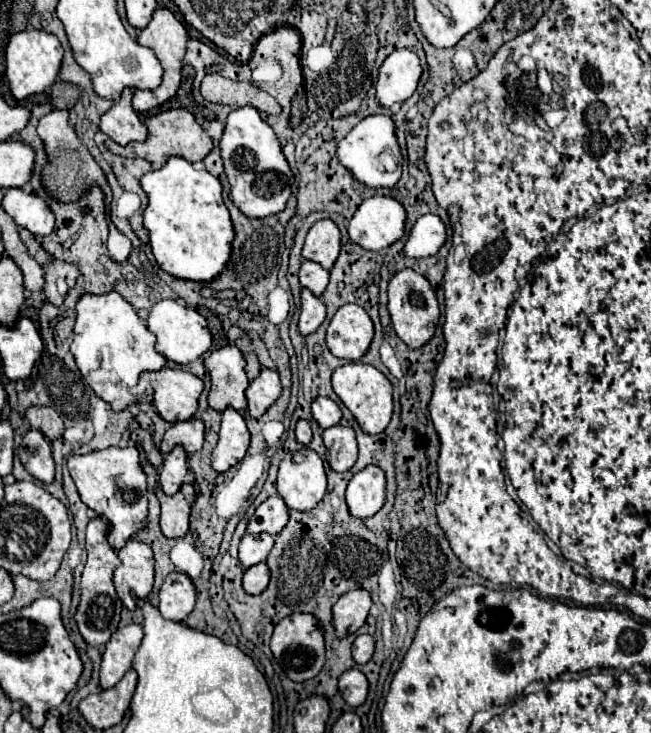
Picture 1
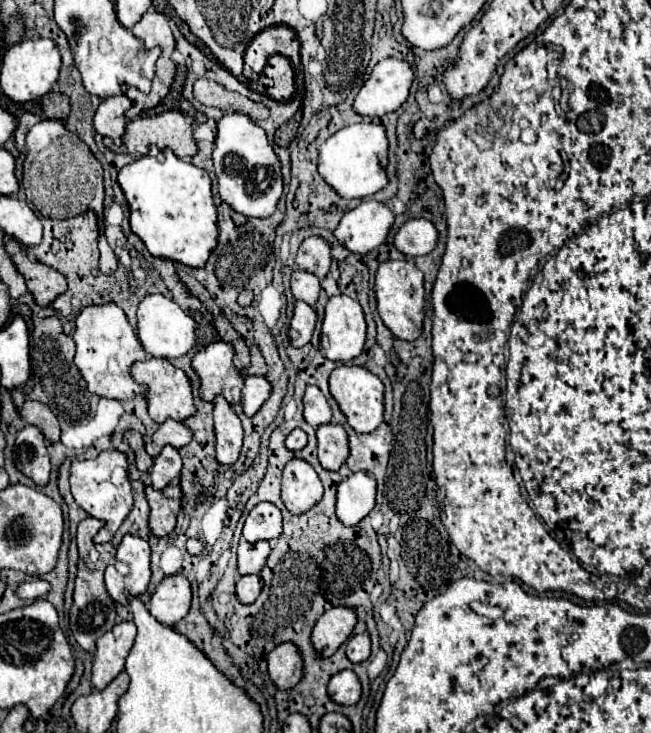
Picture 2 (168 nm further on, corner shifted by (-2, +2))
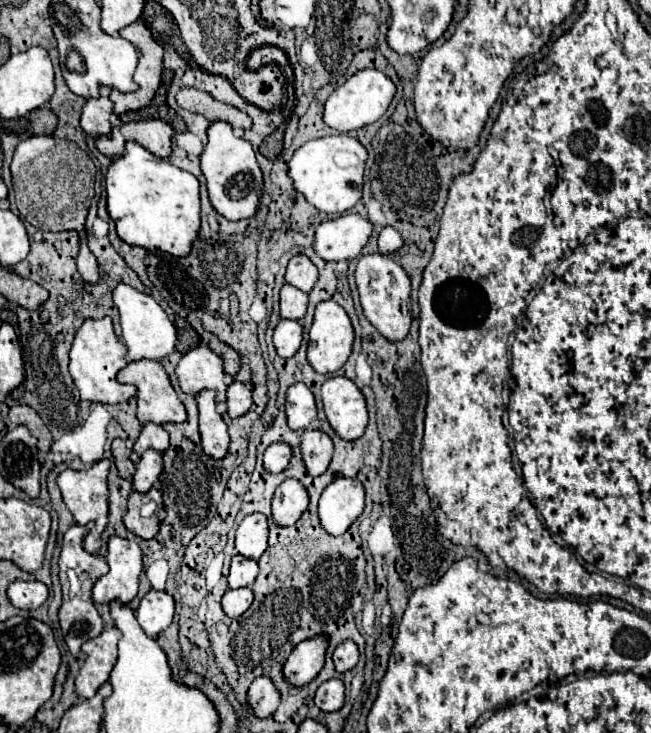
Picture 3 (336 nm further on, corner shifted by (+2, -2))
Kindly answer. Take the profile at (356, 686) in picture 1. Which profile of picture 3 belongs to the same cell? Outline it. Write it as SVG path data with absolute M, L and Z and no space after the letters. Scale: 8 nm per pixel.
M332 678L332 680L322 682L316 690L314 702L322 712L340 710L344 706L344 682L340 678Z

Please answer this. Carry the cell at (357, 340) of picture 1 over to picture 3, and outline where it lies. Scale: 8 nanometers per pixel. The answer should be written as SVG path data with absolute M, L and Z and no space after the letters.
M334 300L320 302L316 306L308 340L308 362L312 364L312 368L320 374L334 374L346 364L348 356L352 354L352 342L354 342L354 328L346 310L340 304L334 304Z

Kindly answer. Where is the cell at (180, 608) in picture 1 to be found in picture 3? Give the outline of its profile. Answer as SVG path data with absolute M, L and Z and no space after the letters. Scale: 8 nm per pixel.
M150 590L138 610L136 610L136 618L142 626L142 630L156 638L162 630L166 630L172 624L174 618L174 598L168 592L158 592L158 590Z

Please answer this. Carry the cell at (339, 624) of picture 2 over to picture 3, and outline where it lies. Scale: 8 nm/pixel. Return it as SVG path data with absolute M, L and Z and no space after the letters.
M312 636L292 650L284 664L284 676L290 680L290 684L302 686L318 676L318 672L324 668L328 642L330 636Z

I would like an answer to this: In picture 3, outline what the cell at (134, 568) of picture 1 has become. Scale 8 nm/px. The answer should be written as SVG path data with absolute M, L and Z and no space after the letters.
M112 536L108 540L108 552L118 554L108 556L110 570L98 578L98 582L92 588L92 596L100 604L108 604L112 600L128 604L138 594L138 582L142 572L142 550L134 540Z

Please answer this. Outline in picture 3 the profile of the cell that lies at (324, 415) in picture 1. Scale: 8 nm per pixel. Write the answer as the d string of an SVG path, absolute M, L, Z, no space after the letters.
M298 382L288 388L286 416L288 416L288 426L292 430L306 430L318 420L314 394L306 384Z

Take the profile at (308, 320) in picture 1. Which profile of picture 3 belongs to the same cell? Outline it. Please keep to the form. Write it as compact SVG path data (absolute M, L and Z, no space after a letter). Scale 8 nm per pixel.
M280 320L274 328L274 346L278 356L290 358L302 344L302 324L298 320Z

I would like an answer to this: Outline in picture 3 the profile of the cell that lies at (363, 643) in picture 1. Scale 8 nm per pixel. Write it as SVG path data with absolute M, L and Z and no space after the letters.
M344 640L344 642L336 648L332 660L334 660L334 666L336 666L338 672L348 672L348 670L352 670L352 668L358 664L358 660L360 660L360 652L358 652L356 642L354 642L354 640Z

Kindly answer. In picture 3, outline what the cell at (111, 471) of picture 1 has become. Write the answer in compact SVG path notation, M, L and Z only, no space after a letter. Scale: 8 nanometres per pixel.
M102 458L90 470L78 472L78 470L68 468L58 476L58 486L62 490L64 504L72 512L76 524L90 526L90 534L85 536L83 547L91 554L99 552L101 547L100 536L108 524L108 472L110 472L110 460Z

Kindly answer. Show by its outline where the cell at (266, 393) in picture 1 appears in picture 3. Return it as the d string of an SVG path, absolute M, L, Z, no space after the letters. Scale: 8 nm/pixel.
M234 380L228 386L228 394L226 396L228 396L226 404L228 404L230 418L244 416L250 410L250 406L252 406L252 390L250 390L250 386L246 386L246 384L238 382L238 380Z

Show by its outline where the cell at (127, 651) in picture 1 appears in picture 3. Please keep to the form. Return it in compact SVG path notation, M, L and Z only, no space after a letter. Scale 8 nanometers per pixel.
M118 628L104 630L98 638L92 638L82 644L82 650L88 654L80 674L76 676L76 692L82 698L94 696L94 692L110 678L114 660L118 658L118 640L122 632Z

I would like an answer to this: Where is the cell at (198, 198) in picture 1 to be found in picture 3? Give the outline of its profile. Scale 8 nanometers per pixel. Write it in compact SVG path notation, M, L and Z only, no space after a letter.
M136 142L126 144L126 154L116 158L106 172L106 194L108 194L108 214L116 222L118 236L132 246L142 246L148 252L168 252L172 256L188 256L194 236L198 236L200 224L200 182L194 174L176 168L166 158L158 158Z

